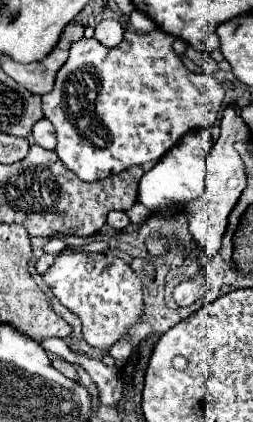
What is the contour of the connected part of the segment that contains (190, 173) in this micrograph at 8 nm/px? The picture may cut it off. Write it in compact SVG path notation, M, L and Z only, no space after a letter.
M192 130L190 134L182 136L178 144L172 146L172 150L160 158L160 162L142 176L138 200L154 214L166 212L170 208L180 210L192 200L198 200L202 196L204 180L206 180L206 154L210 154L214 142L208 130Z

